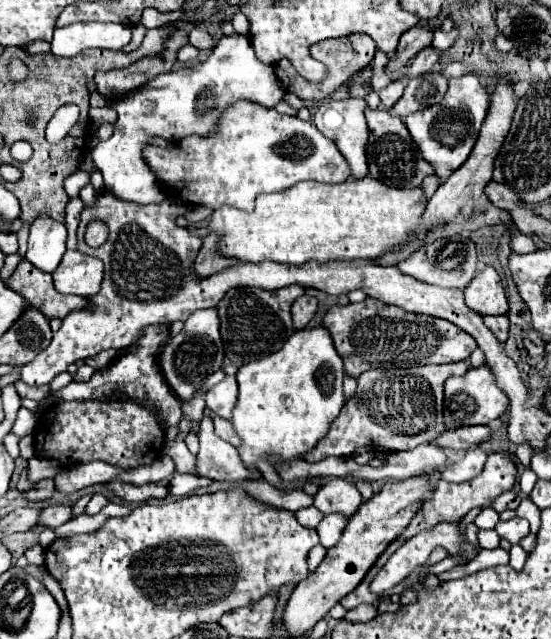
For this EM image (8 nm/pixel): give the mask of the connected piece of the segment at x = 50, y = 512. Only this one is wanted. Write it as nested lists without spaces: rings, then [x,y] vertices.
[[[48,505],[40,511],[38,517],[38,525],[40,527],[48,527],[48,529],[56,529],[60,525],[64,525],[66,521],[70,521],[72,515],[72,507],[66,505]]]

